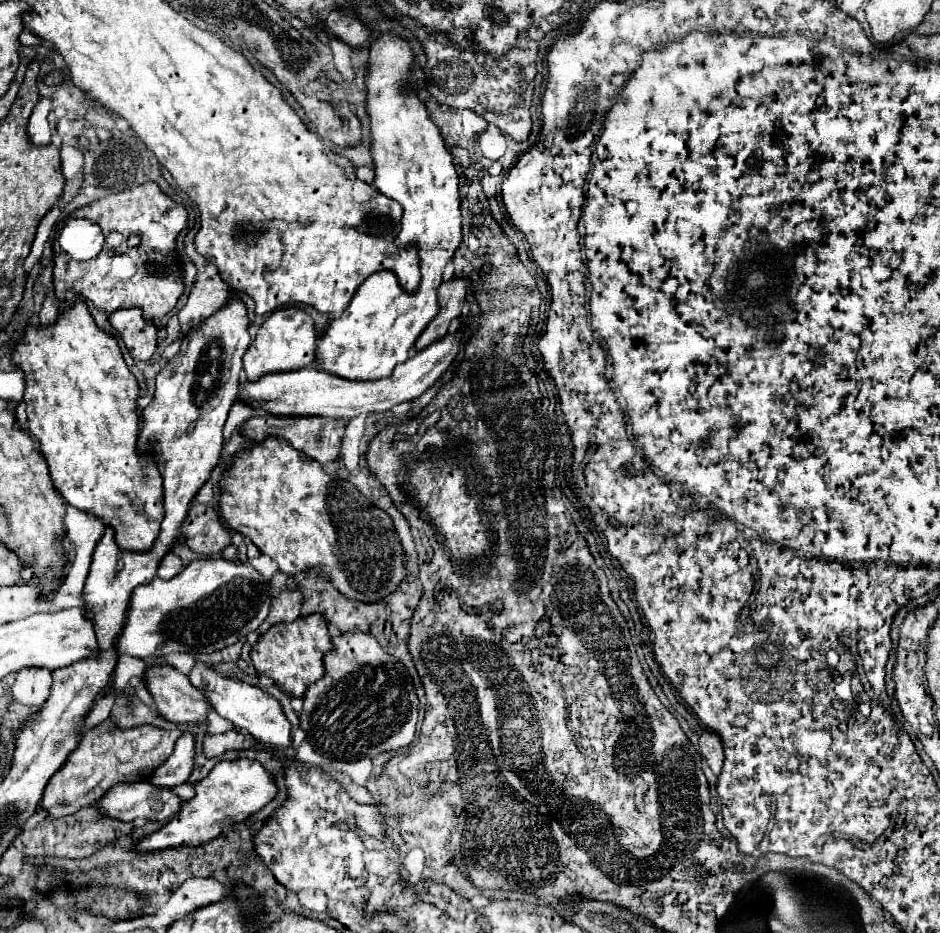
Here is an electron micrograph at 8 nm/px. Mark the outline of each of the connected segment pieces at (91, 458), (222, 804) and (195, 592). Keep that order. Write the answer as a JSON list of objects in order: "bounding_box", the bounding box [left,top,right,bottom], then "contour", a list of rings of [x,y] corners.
[{"bounding_box":[11,302,163,552],"contour":[[[75,302],[69,310],[65,310],[63,314],[57,316],[57,320],[49,326],[41,326],[41,324],[29,324],[25,328],[25,334],[21,338],[21,342],[17,342],[13,354],[11,354],[11,362],[15,368],[19,368],[23,374],[25,374],[25,396],[23,396],[23,402],[27,404],[27,416],[29,416],[29,432],[35,434],[41,442],[41,452],[49,464],[49,474],[51,474],[51,480],[53,480],[53,486],[57,488],[57,492],[63,496],[63,500],[69,504],[69,506],[75,506],[83,512],[93,512],[95,516],[99,516],[105,526],[111,526],[115,530],[115,540],[119,544],[119,548],[123,550],[133,550],[133,552],[145,552],[153,546],[153,540],[157,538],[157,532],[159,532],[159,526],[161,526],[161,520],[163,520],[163,482],[161,482],[161,474],[153,462],[153,456],[151,454],[139,454],[137,452],[137,434],[139,434],[139,414],[137,414],[137,396],[139,396],[139,386],[137,386],[137,380],[135,376],[129,372],[123,356],[121,356],[121,350],[119,350],[119,344],[117,340],[103,332],[101,328],[97,328],[97,324],[93,322],[85,302]]]},{"bounding_box":[139,758,277,852],"contour":[[[247,758],[219,762],[215,764],[215,768],[209,772],[205,780],[195,784],[195,796],[181,804],[181,810],[167,826],[139,840],[139,850],[157,852],[165,848],[183,846],[183,844],[199,846],[199,844],[211,842],[223,832],[225,826],[233,826],[247,820],[251,814],[267,806],[275,796],[277,796],[275,776],[267,772],[261,762],[247,760]]]},{"bounding_box":[115,558,271,658],"contour":[[[227,558],[195,560],[171,580],[155,578],[151,584],[135,588],[127,612],[127,622],[115,642],[115,648],[119,654],[131,654],[137,658],[159,658],[171,652],[211,654],[243,640],[249,632],[257,630],[269,614],[271,600],[271,582],[251,564],[237,564]]]}]

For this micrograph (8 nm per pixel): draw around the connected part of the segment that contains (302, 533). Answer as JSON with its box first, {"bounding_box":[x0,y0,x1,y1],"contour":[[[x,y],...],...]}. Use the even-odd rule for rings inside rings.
{"bounding_box":[219,436,407,602],"contour":[[[269,436],[253,448],[239,452],[221,488],[223,494],[219,502],[225,522],[247,536],[261,554],[271,556],[283,574],[295,576],[305,570],[319,570],[343,596],[357,602],[383,600],[407,578],[405,550],[395,534],[391,516],[365,500],[351,482],[331,478],[317,460],[295,450],[281,438]]]}

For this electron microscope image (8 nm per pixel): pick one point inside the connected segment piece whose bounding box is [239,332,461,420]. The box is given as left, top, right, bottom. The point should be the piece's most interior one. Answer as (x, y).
(307, 392)

